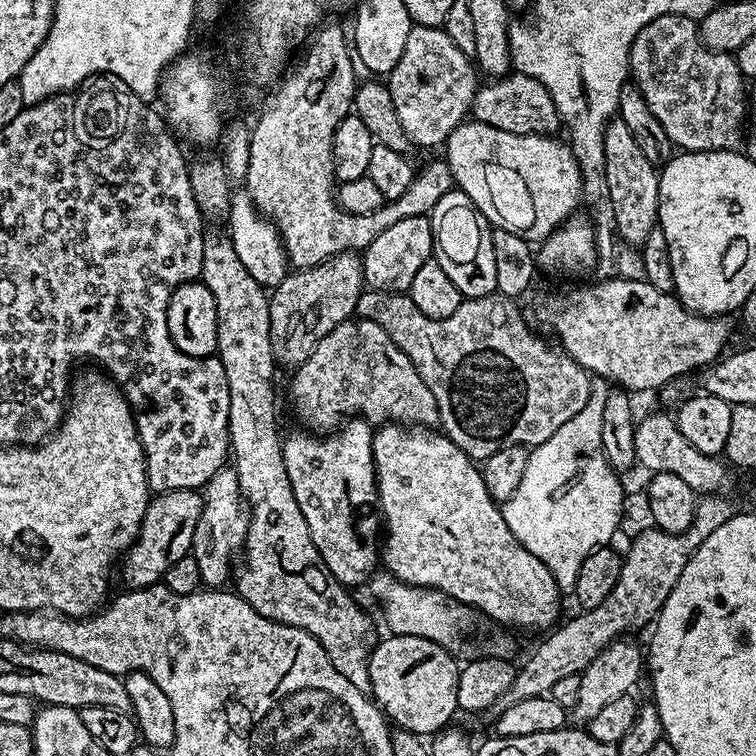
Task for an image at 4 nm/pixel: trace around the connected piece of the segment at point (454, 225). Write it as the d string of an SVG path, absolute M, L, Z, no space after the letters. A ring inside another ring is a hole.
M453 190L442 194L430 213L432 222L432 254L446 270L450 282L458 286L465 298L473 300L491 296L496 292L498 273L494 267L493 227L483 214L470 202L466 193Z

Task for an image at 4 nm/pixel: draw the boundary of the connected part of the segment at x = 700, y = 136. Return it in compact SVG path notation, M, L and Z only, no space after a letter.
M670 15L642 26L630 46L628 71L631 83L646 98L650 114L662 122L666 138L681 151L735 151L743 143L746 78L731 53L705 47L697 21Z

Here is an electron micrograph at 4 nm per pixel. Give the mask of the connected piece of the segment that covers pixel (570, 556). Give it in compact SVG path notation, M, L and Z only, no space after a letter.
M593 379L590 386L590 398L586 398L586 406L566 422L566 426L558 426L546 442L535 445L528 453L526 474L522 474L522 482L518 482L518 490L503 501L502 511L506 518L506 526L514 530L514 538L534 554L534 558L542 558L556 579L556 585L562 590L572 590L578 579L578 570L582 562L596 548L611 545L612 535L620 528L620 519L624 516L624 488L620 485L621 477L606 462L606 454L602 450L602 410L606 406L606 398L610 391L609 381Z

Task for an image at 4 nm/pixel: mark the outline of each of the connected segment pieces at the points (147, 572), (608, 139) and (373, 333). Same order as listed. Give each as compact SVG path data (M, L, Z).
M173 488L149 499L144 524L136 535L136 542L123 557L124 580L129 589L148 588L151 584L161 583L166 570L170 570L178 558L191 553L194 530L198 526L203 505L203 495L190 488Z
M613 118L604 131L604 153L606 154L606 186L610 190L607 207L614 210L614 222L620 237L628 244L643 244L646 234L658 226L660 214L660 173L657 165L642 154L642 146L634 142L634 134L626 122Z
M343 320L314 346L314 354L291 376L292 408L312 434L331 433L341 421L352 417L369 422L411 422L416 426L432 426L438 420L436 399L422 382L414 362L376 322Z

